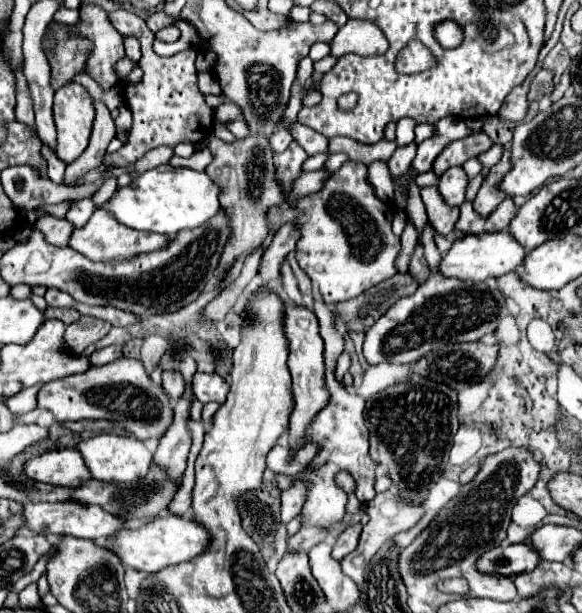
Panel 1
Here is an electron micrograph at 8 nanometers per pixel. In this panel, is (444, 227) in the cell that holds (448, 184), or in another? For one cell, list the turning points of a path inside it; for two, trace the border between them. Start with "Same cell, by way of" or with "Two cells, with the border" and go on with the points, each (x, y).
Two cells, with the border (437, 185), (438, 195), (441, 195), (441, 198), (450, 207), (460, 207)

